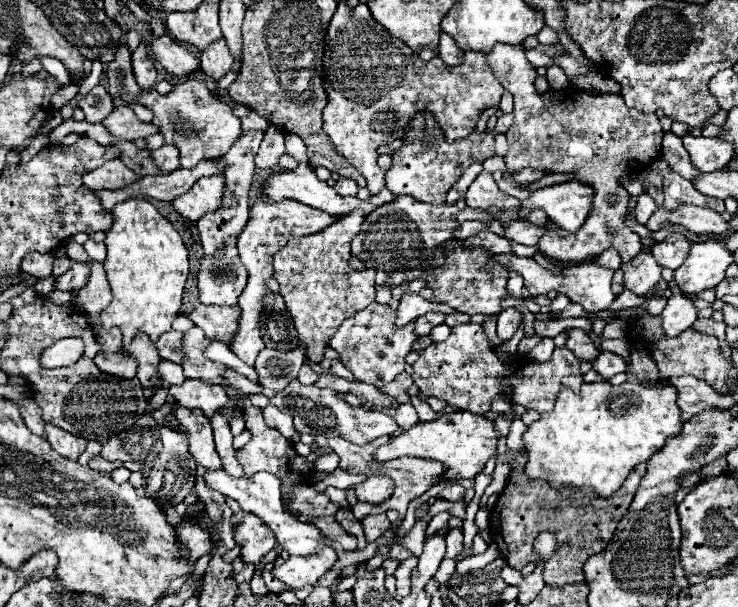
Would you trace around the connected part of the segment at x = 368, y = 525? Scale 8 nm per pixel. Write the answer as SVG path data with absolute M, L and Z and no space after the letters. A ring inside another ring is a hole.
M369 515L362 522L367 543L379 538L391 524L386 515Z

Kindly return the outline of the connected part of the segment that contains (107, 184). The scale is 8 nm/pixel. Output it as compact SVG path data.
M116 158L116 160L110 160L110 162L106 162L104 166L92 170L92 172L86 172L84 174L84 186L88 186L90 190L96 190L96 188L116 190L116 188L130 184L136 178L138 176L130 168L126 168L126 164L122 164Z

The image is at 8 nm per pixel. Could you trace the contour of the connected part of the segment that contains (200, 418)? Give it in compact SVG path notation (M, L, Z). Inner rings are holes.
M160 406L158 410L146 412L146 416L154 418L156 424L168 424L168 416L176 416L176 422L180 426L180 432L184 432L190 440L190 452L198 464L202 464L208 470L222 468L222 462L218 458L218 452L214 450L214 438L210 420L200 410L188 410L184 406Z

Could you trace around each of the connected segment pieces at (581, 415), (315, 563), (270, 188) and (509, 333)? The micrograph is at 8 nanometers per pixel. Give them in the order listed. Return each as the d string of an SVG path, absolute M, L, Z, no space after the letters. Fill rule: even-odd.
M608 382L584 384L584 392L574 394L570 388L564 388L556 398L552 412L542 414L540 420L532 422L524 432L524 452L528 462L524 474L532 480L546 480L552 488L592 488L600 498L612 496L630 470L646 462L652 454L664 448L666 440L678 436L682 430L682 414L676 404L676 390L672 386L642 386L638 382L624 382L612 386Z
M324 546L318 554L310 556L290 556L288 560L276 562L272 574L288 584L292 590L298 590L306 584L316 584L318 578L330 570L336 562L336 552L330 546Z
M298 164L296 170L290 170L290 172L278 172L274 176L270 176L266 182L264 182L264 194L270 198L270 200L284 200L284 198L290 198L290 200L298 200L306 206L312 206L312 208L318 208L322 212L328 212L332 216L340 216L340 214L348 214L348 212L354 212L354 210L362 210L364 214L370 214L374 212L378 206L382 204L388 204L392 202L396 196L392 192L388 192L387 188L384 188L380 194L376 196L370 196L368 200L360 200L356 196L340 196L334 192L332 186L328 186L326 182L318 180L314 170L310 170L310 164Z
M506 308L500 312L500 316L498 316L498 338L502 342L506 342L514 336L514 332L518 328L518 318L520 318L520 314L516 308Z

